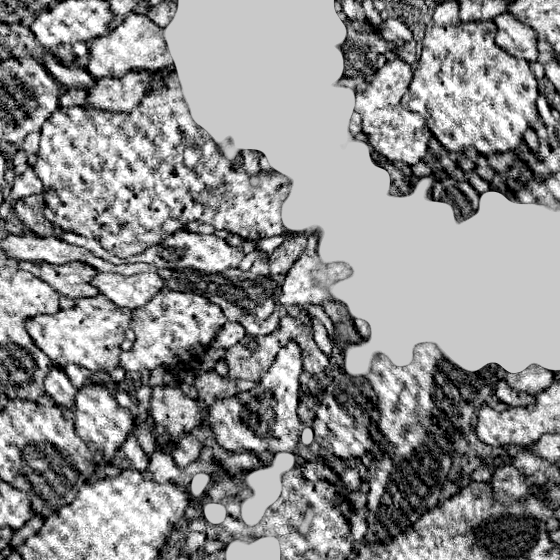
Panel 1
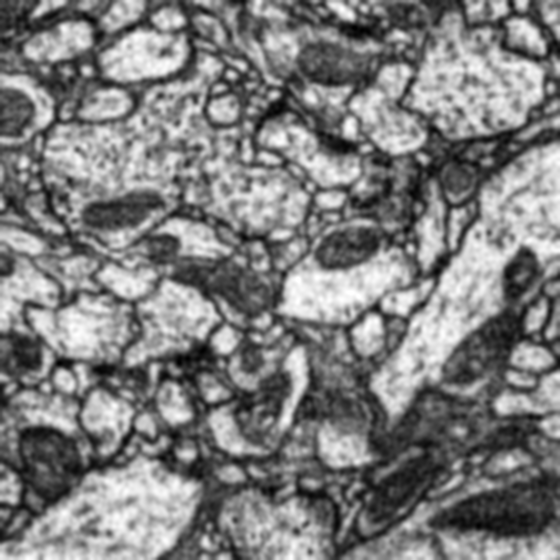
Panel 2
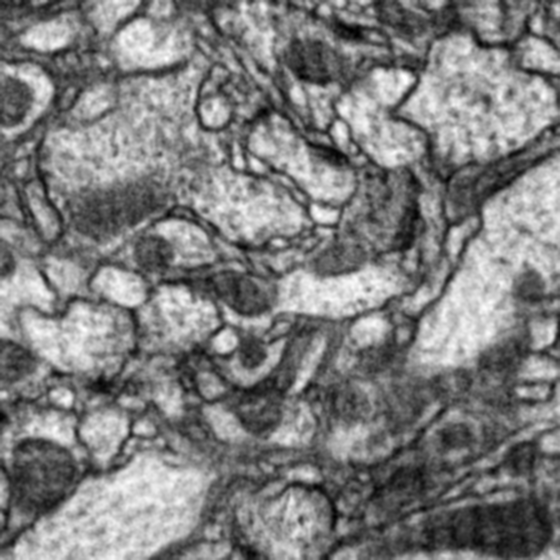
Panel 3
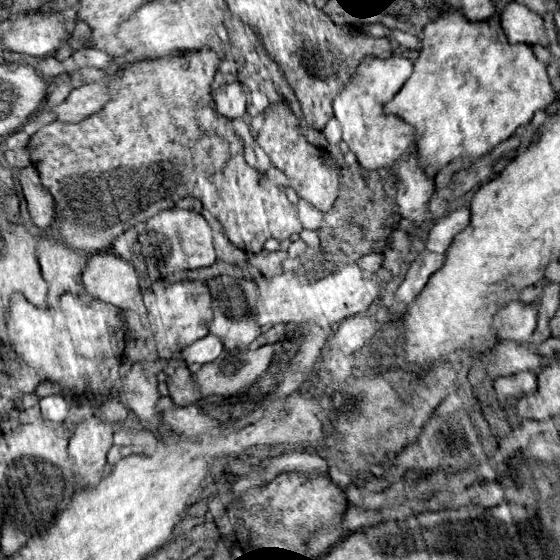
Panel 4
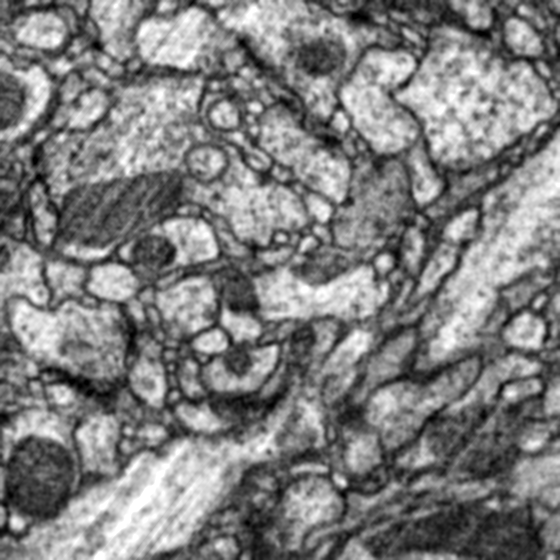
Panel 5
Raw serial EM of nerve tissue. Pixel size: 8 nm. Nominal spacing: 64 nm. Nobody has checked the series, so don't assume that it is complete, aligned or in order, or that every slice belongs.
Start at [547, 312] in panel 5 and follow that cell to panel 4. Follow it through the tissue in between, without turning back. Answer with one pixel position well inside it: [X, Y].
[550, 303]

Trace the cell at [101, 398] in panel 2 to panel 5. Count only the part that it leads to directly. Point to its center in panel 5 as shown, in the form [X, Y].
[97, 439]

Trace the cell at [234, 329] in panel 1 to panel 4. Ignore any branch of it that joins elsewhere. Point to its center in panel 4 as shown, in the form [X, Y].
[206, 350]

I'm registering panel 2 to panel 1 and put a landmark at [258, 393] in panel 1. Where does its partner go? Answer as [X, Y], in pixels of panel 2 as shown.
[259, 406]

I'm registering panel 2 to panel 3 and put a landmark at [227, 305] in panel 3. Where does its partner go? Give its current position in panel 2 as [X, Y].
[226, 301]

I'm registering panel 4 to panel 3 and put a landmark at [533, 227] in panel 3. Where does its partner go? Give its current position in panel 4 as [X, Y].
[524, 222]

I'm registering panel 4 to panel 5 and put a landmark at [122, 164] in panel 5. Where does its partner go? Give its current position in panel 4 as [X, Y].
[120, 151]

